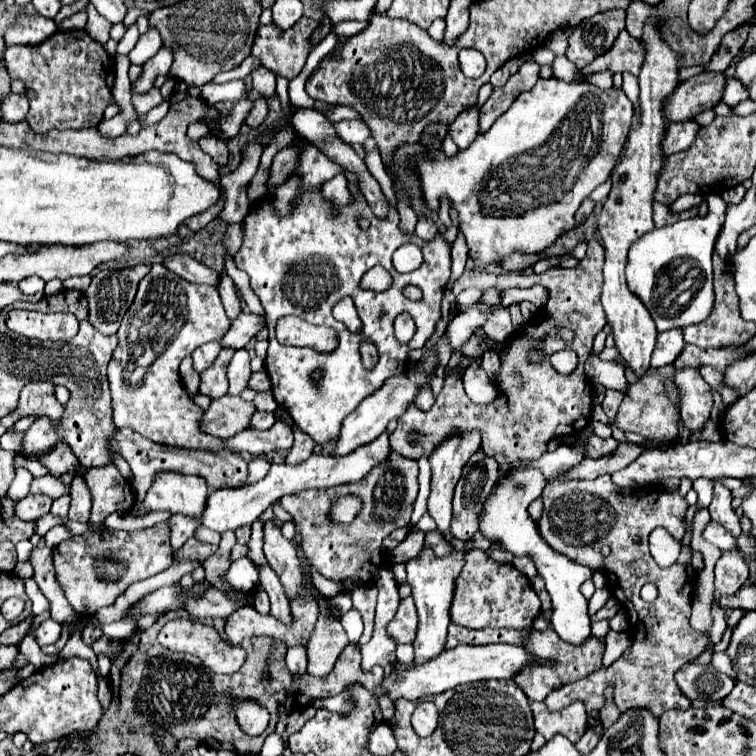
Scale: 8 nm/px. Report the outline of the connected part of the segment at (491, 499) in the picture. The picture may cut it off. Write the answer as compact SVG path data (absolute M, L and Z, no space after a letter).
M517 465L511 471L505 471L491 495L485 499L483 503L483 511L479 513L479 533L489 539L491 545L499 543L501 549L509 551L513 557L531 557L539 575L545 579L547 591L551 595L553 601L553 617L551 617L551 627L557 631L557 635L573 645L583 643L589 635L589 615L587 615L587 599L581 595L579 587L583 581L587 581L591 577L591 569L579 563L573 563L571 559L565 559L565 555L561 555L559 551L555 551L553 547L547 545L547 541L539 535L537 523L531 519L529 515L529 505L541 497L543 489L547 487L547 477L535 469L535 467L527 467L527 465Z

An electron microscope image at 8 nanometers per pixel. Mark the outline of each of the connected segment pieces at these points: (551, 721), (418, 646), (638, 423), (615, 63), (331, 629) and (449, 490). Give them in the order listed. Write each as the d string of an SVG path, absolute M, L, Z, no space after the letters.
M579 701L557 713L551 713L545 703L531 703L531 709L535 717L535 729L537 733L545 735L545 739L563 733L571 741L577 741L587 731L587 713Z
M423 547L421 553L415 559L409 559L406 564L407 581L413 587L413 599L417 605L419 613L419 631L415 639L415 661L413 663L427 663L427 659L435 659L439 651L445 651L445 641L447 641L447 627L451 623L449 619L449 607L451 607L451 597L453 597L453 581L459 575L463 567L463 555L465 551L459 551L453 557L443 557L437 559L435 553L429 547Z
M671 365L659 369L657 375L647 375L641 381L637 381L635 385L631 385L621 401L621 407L617 411L615 417L615 425L621 431L633 431L639 433L645 439L667 439L667 443L675 441L677 435L677 413L679 410L667 397L665 397L665 389L663 389L663 377L673 377L675 369Z
M621 31L619 39L615 39L611 51L605 51L603 55L599 55L599 59L589 63L581 71L583 73L595 73L595 71L609 69L611 73L629 71L629 73L637 75L639 67L643 63L643 57L645 57L643 45L635 37L631 37L627 31Z
M321 597L321 617L317 621L317 627L307 643L307 655L309 655L309 675L325 679L339 657L339 653L347 645L347 635L339 621L327 619L327 603Z
M463 431L459 435L447 437L443 445L439 445L429 457L433 479L431 479L431 495L429 495L427 505L429 505L429 515L435 519L441 533L447 533L451 525L451 499L453 499L453 489L461 477L461 469L479 447L481 447L481 435L477 431L469 431L469 433Z

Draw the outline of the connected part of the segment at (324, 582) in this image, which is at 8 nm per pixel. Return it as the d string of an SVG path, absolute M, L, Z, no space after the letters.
M305 557L307 565L309 565L309 572L313 577L313 583L319 589L319 592L325 597L334 597L341 591L339 583L326 579L314 567L310 561Z

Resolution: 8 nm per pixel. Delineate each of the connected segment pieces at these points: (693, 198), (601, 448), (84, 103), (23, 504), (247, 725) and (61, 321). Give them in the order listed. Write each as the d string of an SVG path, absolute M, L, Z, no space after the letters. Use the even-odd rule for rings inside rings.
M681 195L673 205L669 205L671 213L681 213L693 205L699 205L701 203L701 197L699 195Z
M591 435L589 445L587 445L587 457L599 459L599 457L603 457L603 455L609 455L609 453L615 451L617 447L619 447L619 441L613 439L613 437L601 439L601 437L597 437L597 435Z
M57 31L38 45L11 45L5 49L3 57L9 77L23 81L27 87L25 95L31 107L25 121L37 133L49 129L97 127L105 107L113 101L113 61L109 61L107 51L85 31Z
M29 495L27 499L21 499L15 503L15 515L21 521L37 521L39 517L49 513L53 499L47 495Z
M243 701L235 707L237 711L237 719L243 731L247 731L249 735L261 735L269 723L269 713L259 707L257 703L251 701Z
M13 309L6 319L7 327L28 339L69 341L79 331L79 321L71 313L37 313Z

